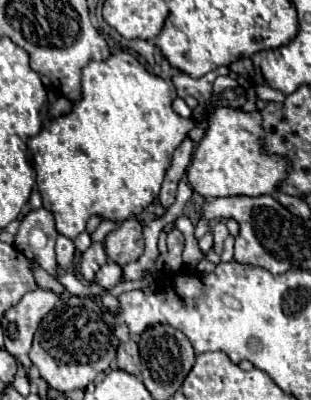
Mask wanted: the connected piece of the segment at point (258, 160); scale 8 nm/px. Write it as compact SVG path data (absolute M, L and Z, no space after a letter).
M219 108L209 116L209 128L203 140L197 144L193 152L193 160L187 168L187 178L195 192L199 192L203 198L217 198L217 196L261 196L271 194L277 190L277 184L287 174L287 162L281 156L267 156L261 154L261 114L255 112L243 112L235 108Z

